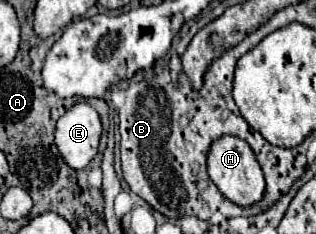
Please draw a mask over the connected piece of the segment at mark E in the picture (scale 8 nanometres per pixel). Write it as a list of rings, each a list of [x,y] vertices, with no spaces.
[[[85,101],[73,103],[57,121],[55,143],[61,157],[73,169],[83,169],[97,155],[101,121],[95,107]]]

